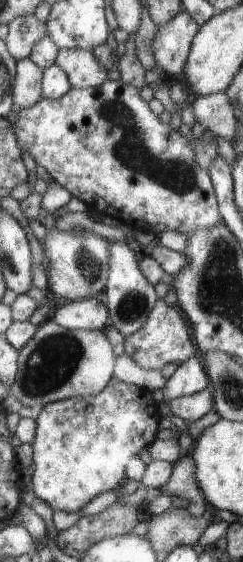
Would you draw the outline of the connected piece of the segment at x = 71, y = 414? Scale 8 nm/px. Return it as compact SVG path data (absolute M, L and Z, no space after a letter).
M112 378L109 386L97 396L75 397L52 402L41 408L37 418L37 436L34 446L34 474L32 490L51 509L77 512L103 492L114 492L127 479L127 466L133 458L147 451L161 429L159 403L151 389Z

